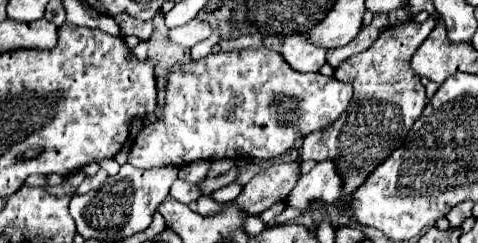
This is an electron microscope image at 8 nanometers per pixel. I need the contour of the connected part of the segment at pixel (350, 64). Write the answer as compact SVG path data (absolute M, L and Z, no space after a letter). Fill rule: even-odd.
M433 18L421 24L401 22L397 26L389 26L365 52L351 56L337 68L335 78L353 86L353 100L349 102L347 112L333 122L333 128L305 136L299 154L301 158L315 158L317 162L331 158L343 178L345 194L355 192L365 182L369 172L373 172L373 168L377 168L389 152L403 144L413 122L427 106L425 88L419 76L411 70L409 60L433 28Z

